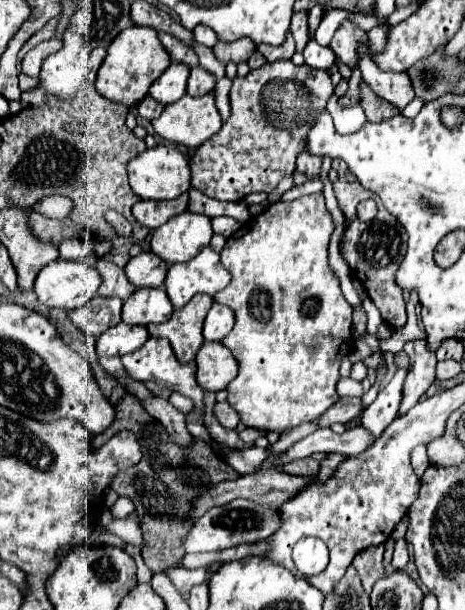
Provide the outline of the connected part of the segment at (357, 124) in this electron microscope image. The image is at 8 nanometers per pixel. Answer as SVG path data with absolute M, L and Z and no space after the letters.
M336 96L329 99L327 110L333 119L337 133L340 135L352 134L360 130L367 120L360 105L351 106L351 110L341 108Z

